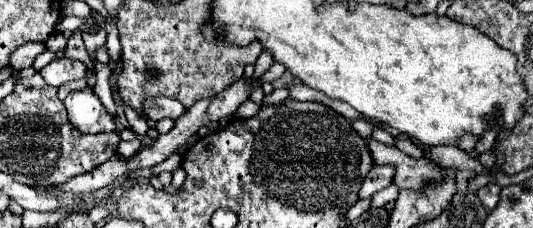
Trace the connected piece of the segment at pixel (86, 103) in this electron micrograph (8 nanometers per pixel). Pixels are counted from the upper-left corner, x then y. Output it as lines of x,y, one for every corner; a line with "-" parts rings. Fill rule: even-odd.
79,90
71,92
65,98
65,108
69,114
69,122
85,134
97,132
113,132
115,122
111,114
105,110
101,100
95,96
93,90

